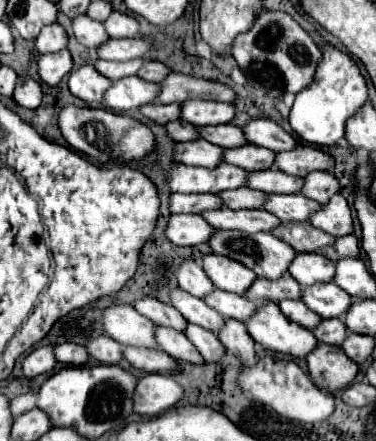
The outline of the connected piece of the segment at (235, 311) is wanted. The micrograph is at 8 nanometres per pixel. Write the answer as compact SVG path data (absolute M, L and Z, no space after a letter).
M221 289L211 291L203 301L209 307L213 307L217 313L221 313L223 317L231 317L231 319L237 319L237 321L247 321L255 311L255 303L247 301L243 295L225 293Z

